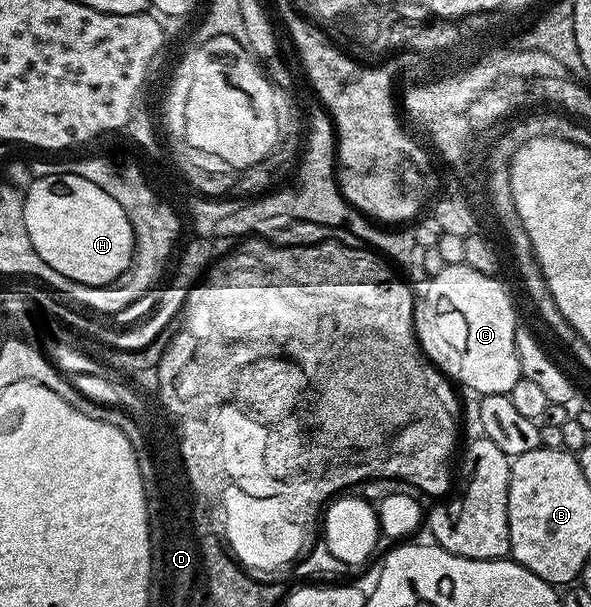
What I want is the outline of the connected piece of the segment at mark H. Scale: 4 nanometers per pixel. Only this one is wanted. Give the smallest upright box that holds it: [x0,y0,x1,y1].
[24,173,137,286]

